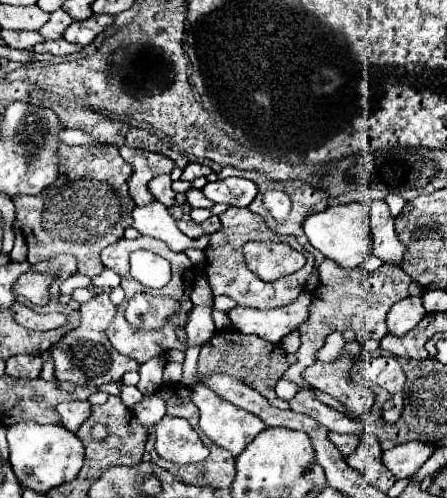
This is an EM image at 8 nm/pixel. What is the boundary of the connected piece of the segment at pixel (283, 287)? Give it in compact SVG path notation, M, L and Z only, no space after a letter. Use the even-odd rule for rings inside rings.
M229 208L219 218L221 218L223 228L221 228L221 232L215 232L209 236L209 246L203 250L207 256L205 274L207 274L209 286L215 296L225 294L225 296L233 298L237 304L249 306L249 308L279 308L279 306L293 302L297 298L297 294L305 290L305 282L307 282L309 274L313 272L313 256L309 252L307 252L305 266L301 270L297 270L295 274L289 274L287 278L279 278L279 282L263 282L259 276L249 272L243 252L241 252L243 244L249 240L265 240L265 238L269 238L269 240L275 240L275 238L295 240L295 236L271 234L265 226L265 220L257 214L251 214L247 208Z

